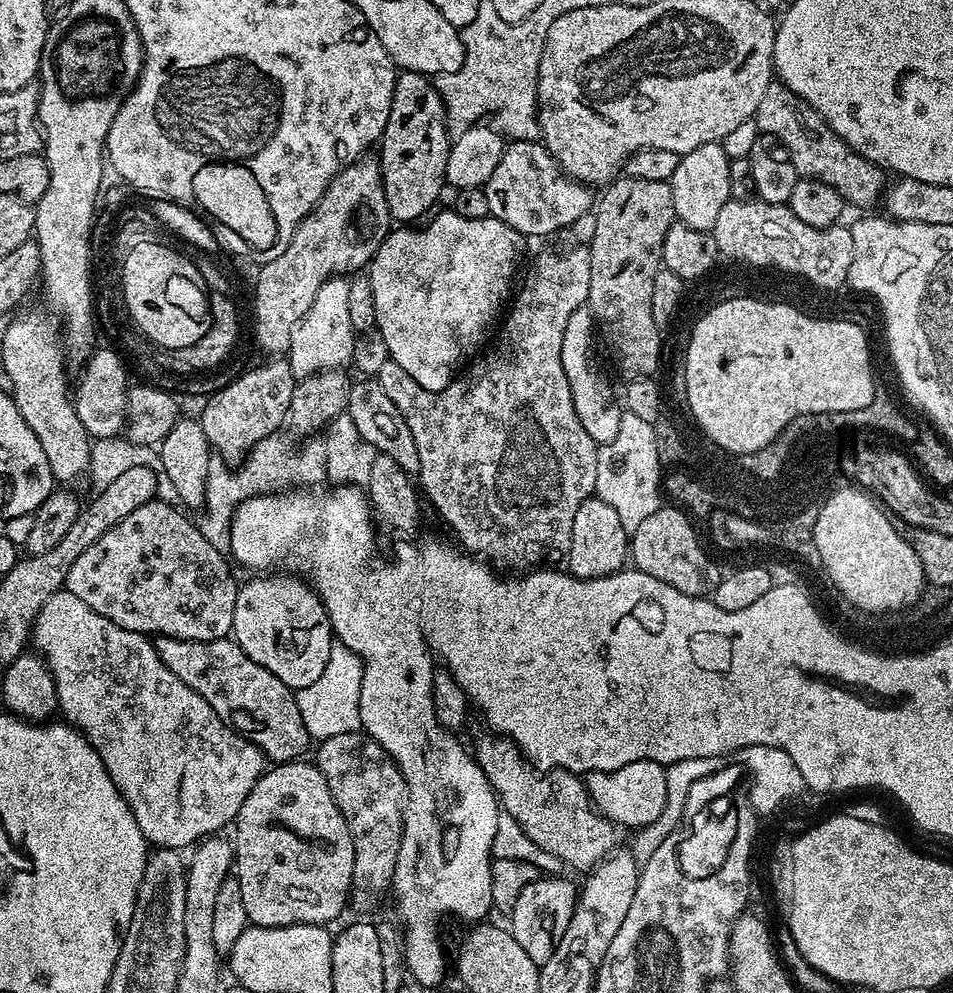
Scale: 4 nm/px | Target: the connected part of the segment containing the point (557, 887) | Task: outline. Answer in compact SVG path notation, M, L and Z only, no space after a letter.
M548 874L543 878L530 882L519 894L510 915L510 931L512 936L530 954L530 958L537 966L545 964L554 954L556 943L566 934L566 926L570 926L572 911L576 909L578 895L577 885L571 884L560 874Z

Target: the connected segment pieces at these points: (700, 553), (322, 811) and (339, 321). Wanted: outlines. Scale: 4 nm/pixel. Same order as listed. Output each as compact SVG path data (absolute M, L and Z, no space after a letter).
M662 506L654 514L650 514L650 518L642 518L637 528L631 529L631 563L635 571L650 574L650 578L658 578L658 582L666 582L666 586L674 586L674 590L682 590L682 594L711 597L720 581L722 569L708 557L707 550L700 545L700 536L691 524L693 521L689 513L676 506L669 507Z
M307 759L289 760L277 763L269 767L264 775L258 778L258 782L246 794L246 802L238 810L234 821L236 836L234 835L234 881L240 887L240 898L248 915L248 924L257 928L277 928L278 926L290 926L291 924L323 924L331 925L331 920L350 904L352 890L352 875L354 874L354 842L350 842L350 830L346 830L346 818L338 810L334 798L330 794L330 786L326 786L326 778L322 778L320 769L315 763Z
M334 276L327 280L318 290L318 294L314 294L310 310L306 310L306 314L297 322L288 337L286 359L293 376L303 378L351 365L358 333L350 326L350 309L346 303L349 294L350 283L343 276Z

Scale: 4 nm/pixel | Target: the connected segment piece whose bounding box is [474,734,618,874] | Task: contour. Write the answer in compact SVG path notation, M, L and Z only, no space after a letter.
M500 734L487 735L477 742L474 759L496 793L499 807L522 826L534 846L542 846L546 854L562 858L564 865L577 868L580 874L591 872L612 855L617 847L617 825L593 807L583 779L577 773L552 770L547 775L541 774L511 740Z

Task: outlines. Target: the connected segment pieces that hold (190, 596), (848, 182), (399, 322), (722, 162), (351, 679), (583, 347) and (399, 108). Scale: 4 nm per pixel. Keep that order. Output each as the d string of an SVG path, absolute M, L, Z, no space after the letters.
M153 498L139 504L113 528L105 530L68 568L67 591L82 598L82 602L86 602L90 610L102 614L102 618L110 618L110 622L148 638L225 639L232 631L238 580L228 569L225 553L208 541L205 529L201 525L199 528L190 517L183 516L188 514L172 504L163 504L160 498Z
M773 86L766 94L762 94L754 124L764 131L765 137L788 149L797 177L821 180L844 197L851 207L853 204L856 208L868 208L875 200L877 203L883 197L886 187L885 169L858 155L845 140L834 134L834 130L830 130L828 123L808 103L788 88Z
M451 210L439 212L427 221L429 224L425 228L400 226L397 227L400 228L397 232L396 229L389 231L376 247L367 269L369 272L366 272L374 296L376 328L386 342L390 359L398 362L398 366L402 366L402 370L406 370L406 374L418 382L418 386L431 392L440 392L451 384L465 361L475 357L485 347L513 291L516 255L519 254L522 243L519 232L493 216L462 218Z
M723 143L698 146L698 150L683 153L670 183L676 220L694 230L711 232L714 222L718 222L718 213L721 212L722 206L726 206L726 202L732 199L730 161L724 152Z
M336 642L330 650L326 670L322 670L322 678L318 678L318 682L299 689L295 693L298 714L301 715L302 722L313 741L334 738L334 734L361 731L360 686L363 673L364 666L360 657L355 656L343 644Z
M585 308L572 312L562 340L562 366L566 374L567 384L571 390L571 400L574 402L575 413L590 438L597 445L608 444L618 434L623 411L614 396L614 390L607 378L602 374L594 374L590 356L592 354L592 332L594 336L594 321L591 313Z
M401 71L397 75L388 121L378 137L379 144L380 184L384 187L389 217L400 220L396 222L416 222L412 220L427 217L437 207L440 191L446 188L446 158L450 147L444 100L429 77L421 72Z

